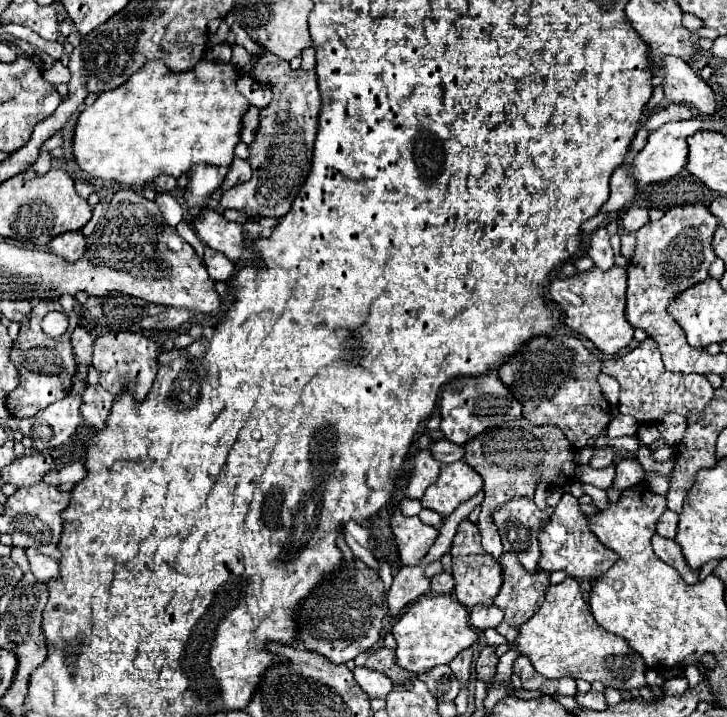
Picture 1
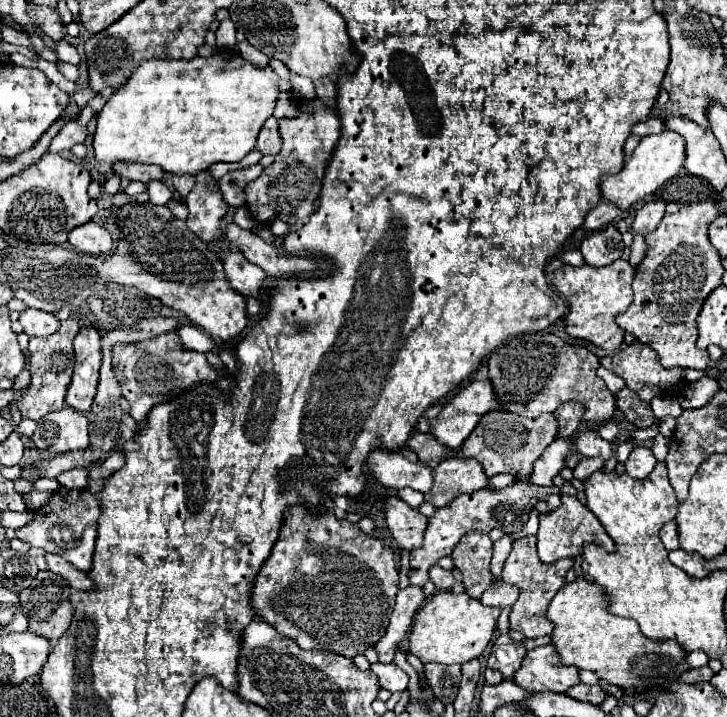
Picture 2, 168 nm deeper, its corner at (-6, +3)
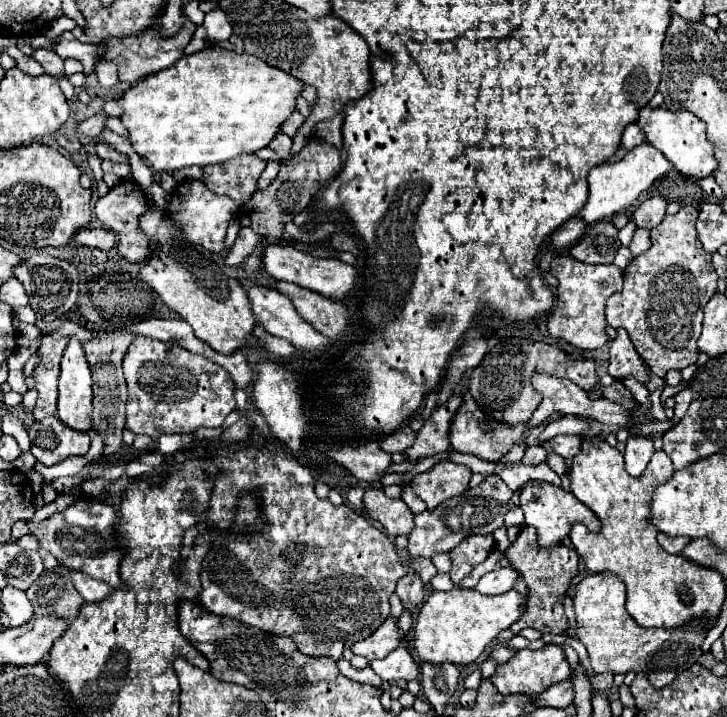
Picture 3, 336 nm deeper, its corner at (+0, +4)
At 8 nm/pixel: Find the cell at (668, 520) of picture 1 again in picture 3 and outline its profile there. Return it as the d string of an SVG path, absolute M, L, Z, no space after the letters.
M663 532L657 534L657 540L659 540L659 544L661 544L669 554L679 554L679 552L691 542L691 538L685 538L685 536L667 536L667 534L663 534Z

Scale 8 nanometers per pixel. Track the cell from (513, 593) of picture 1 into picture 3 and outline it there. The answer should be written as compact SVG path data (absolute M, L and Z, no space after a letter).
M525 526L517 536L515 544L507 550L507 558L511 566L523 576L529 588L527 610L511 626L513 634L519 634L519 630L523 628L535 628L539 632L549 630L549 634L563 634L567 630L567 616L561 600L567 596L573 578L579 574L579 554L565 544L557 544L551 546L549 550L541 550L541 546L537 546L537 530Z

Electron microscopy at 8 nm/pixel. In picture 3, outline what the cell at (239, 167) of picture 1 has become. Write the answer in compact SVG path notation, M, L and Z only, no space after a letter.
M245 154L245 158L233 158L221 166L203 166L201 180L213 194L223 194L237 204L245 204L255 194L257 180L265 166L267 162L255 154Z

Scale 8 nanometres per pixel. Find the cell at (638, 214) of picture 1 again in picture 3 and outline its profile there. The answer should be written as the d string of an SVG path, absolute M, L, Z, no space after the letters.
M659 196L645 200L645 202L633 212L635 224L637 224L639 228L647 228L647 230L655 228L655 226L663 220L663 216L665 216L665 206L667 206L667 202L665 202L663 198L659 198Z

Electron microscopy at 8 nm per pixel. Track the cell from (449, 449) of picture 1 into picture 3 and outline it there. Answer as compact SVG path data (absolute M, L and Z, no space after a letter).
M401 426L393 434L385 434L385 438L379 440L379 446L381 450L393 454L393 452L403 452L405 448L409 448L413 440L415 440L415 432L409 426Z

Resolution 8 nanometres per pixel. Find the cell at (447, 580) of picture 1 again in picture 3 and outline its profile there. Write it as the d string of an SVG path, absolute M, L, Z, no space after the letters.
M409 558L409 564L415 568L415 572L421 576L425 586L431 582L431 578L437 574L437 568L429 558Z

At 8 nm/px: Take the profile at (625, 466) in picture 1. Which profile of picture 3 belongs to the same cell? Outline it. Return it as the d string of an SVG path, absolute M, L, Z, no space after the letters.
M631 434L625 450L625 470L631 476L639 476L647 468L653 452L653 440L649 436Z

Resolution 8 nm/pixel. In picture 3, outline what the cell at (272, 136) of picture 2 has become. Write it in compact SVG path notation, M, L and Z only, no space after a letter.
M277 134L277 138L269 144L269 148L273 152L277 152L279 158L285 158L289 154L289 150L291 150L291 138L285 136L285 134Z

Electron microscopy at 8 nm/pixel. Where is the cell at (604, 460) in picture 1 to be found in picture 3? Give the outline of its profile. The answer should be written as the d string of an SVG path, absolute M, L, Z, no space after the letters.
M559 436L559 438L553 438L549 444L555 450L555 454L559 454L561 458L573 458L581 450L579 436Z

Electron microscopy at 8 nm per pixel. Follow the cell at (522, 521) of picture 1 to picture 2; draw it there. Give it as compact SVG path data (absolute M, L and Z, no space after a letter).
M511 483L509 487L501 489L501 491L489 491L489 489L481 489L475 491L471 495L459 495L455 497L449 505L441 507L435 511L433 519L429 519L427 531L425 531L425 543L423 547L411 551L411 567L409 567L409 581L413 585L423 587L427 577L427 569L431 565L435 565L443 555L451 555L453 547L459 543L459 539L469 533L471 529L479 529L483 533L487 533L489 529L501 529L505 533L515 533L519 531L531 513L531 499L539 499L543 501L547 495L555 493L553 487L539 487L539 485L529 485L529 483Z

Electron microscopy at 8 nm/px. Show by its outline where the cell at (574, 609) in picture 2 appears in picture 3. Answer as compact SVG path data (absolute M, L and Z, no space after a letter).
M599 572L599 574L583 578L577 584L573 608L577 614L577 638L585 644L589 658L591 658L591 666L597 674L607 672L607 670L611 670L613 674L627 674L629 670L645 672L649 682L657 690L671 684L679 674L689 670L689 666L697 664L697 660L701 658L701 644L703 644L703 640L711 628L711 624L707 620L693 620L689 624L689 628L679 626L673 630L669 630L669 628L641 628L625 610L625 584L621 582L619 576L615 576L611 572Z

